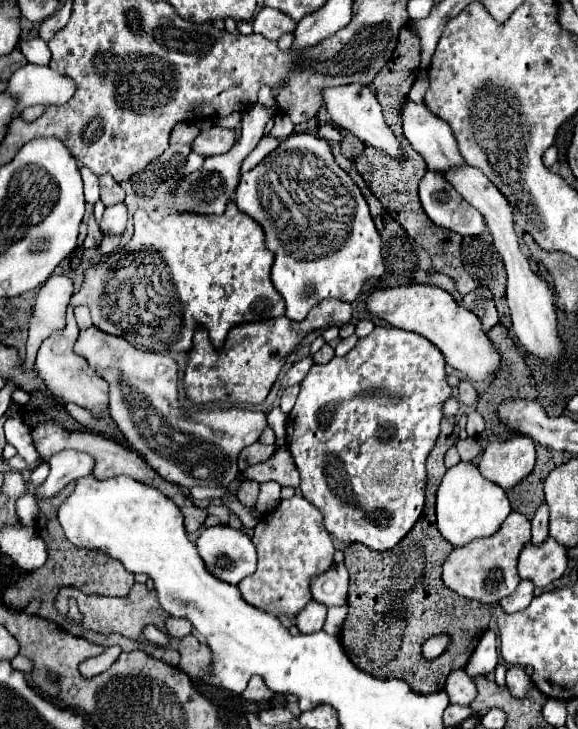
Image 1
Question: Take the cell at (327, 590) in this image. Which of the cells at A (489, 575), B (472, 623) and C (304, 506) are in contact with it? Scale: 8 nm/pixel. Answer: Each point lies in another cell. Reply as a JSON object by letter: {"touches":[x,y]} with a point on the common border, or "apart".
{"A":"apart","B":{"touches":[348,583]},"C":{"touches":[316,578]}}

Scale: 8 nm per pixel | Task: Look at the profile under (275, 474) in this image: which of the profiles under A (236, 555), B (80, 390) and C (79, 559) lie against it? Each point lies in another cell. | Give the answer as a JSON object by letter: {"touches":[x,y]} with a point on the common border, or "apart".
{"A":"apart","B":"apart","C":"apart"}

